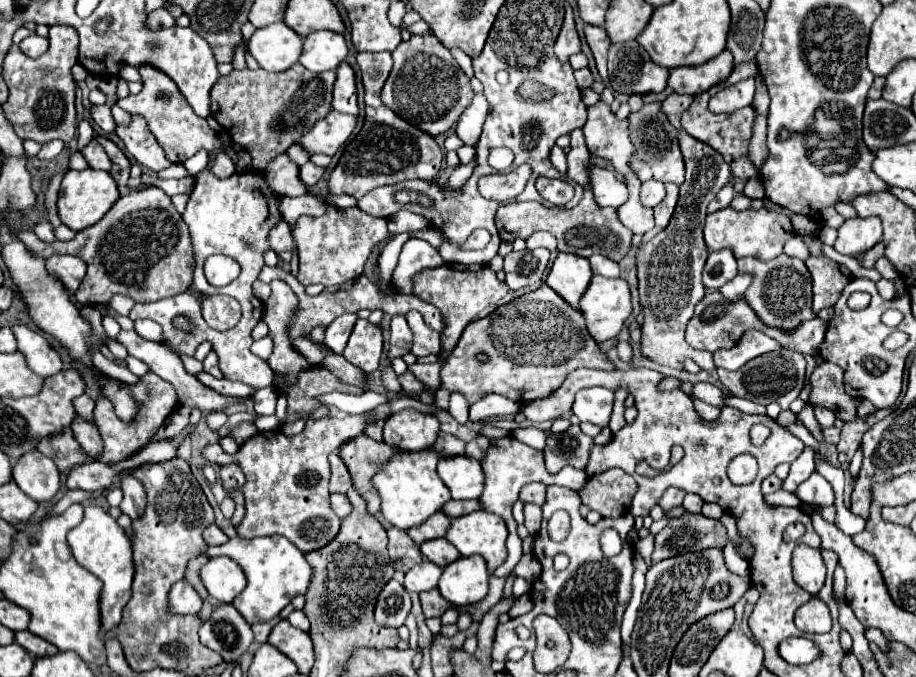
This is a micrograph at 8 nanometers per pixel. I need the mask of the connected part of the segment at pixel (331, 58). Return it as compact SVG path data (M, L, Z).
M314 31L304 41L304 51L300 63L314 71L322 73L328 69L336 69L348 55L346 39L334 31Z

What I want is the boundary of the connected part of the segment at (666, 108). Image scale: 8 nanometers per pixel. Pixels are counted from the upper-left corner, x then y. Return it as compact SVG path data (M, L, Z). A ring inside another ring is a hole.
M672 93L670 97L666 97L660 107L662 107L662 113L668 115L668 121L670 123L680 123L680 117L682 113L690 107L692 103L692 97L690 95L680 95L680 93Z

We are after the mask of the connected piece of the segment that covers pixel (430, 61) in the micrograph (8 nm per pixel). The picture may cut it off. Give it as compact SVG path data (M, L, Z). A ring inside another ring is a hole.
M432 33L412 35L410 41L400 43L392 51L392 59L394 67L382 89L384 105L432 137L446 133L474 97L470 79L464 75L450 49L446 49Z

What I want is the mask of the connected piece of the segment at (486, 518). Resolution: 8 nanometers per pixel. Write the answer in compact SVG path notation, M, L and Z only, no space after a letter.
M476 511L452 519L452 527L446 535L462 557L476 553L482 555L488 563L490 575L506 561L506 537L506 523L488 511Z

